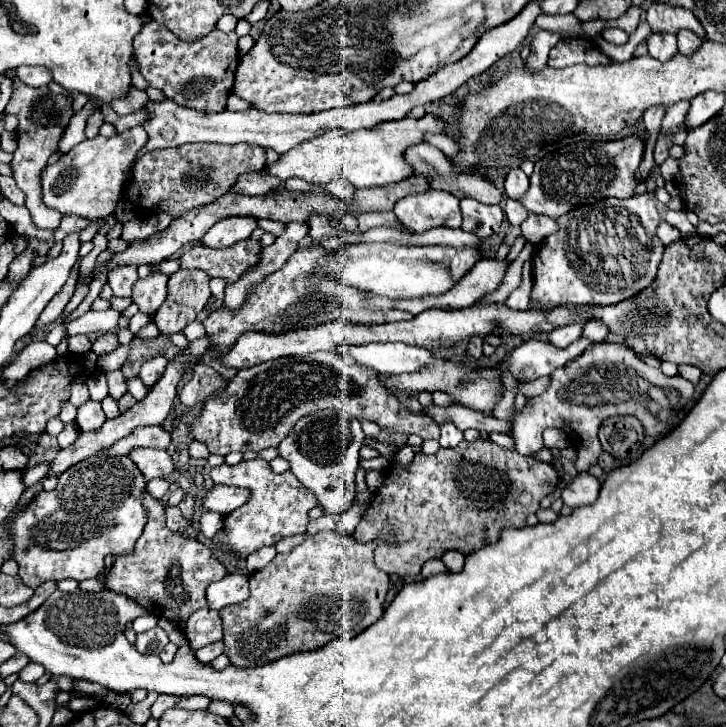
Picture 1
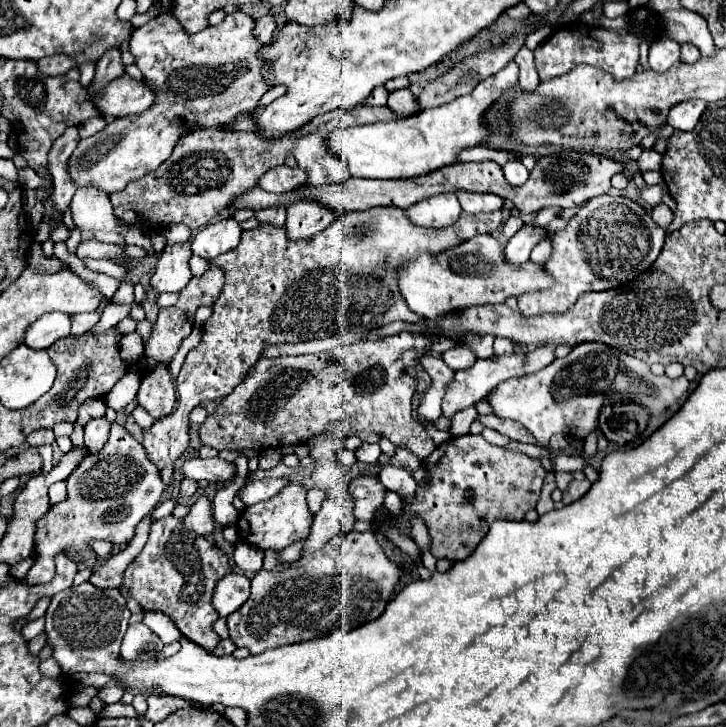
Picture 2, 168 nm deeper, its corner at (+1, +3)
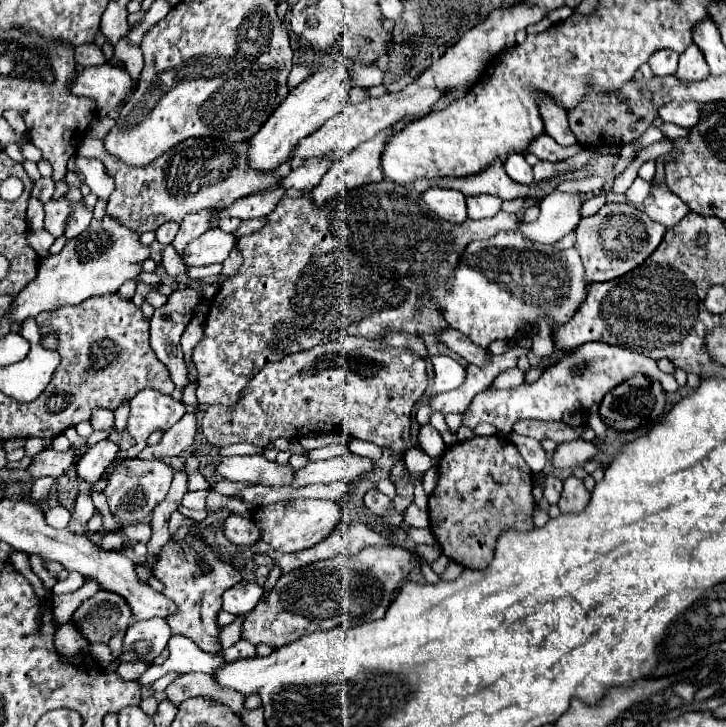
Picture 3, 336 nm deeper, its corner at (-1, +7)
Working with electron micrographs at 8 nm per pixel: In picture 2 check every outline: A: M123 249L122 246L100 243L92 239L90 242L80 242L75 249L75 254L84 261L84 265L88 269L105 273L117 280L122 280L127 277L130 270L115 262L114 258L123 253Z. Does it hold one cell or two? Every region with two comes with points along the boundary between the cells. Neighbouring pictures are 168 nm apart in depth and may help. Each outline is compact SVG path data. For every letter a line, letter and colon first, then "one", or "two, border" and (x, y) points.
A: two, border (81, 259), (85, 257), (113, 259)

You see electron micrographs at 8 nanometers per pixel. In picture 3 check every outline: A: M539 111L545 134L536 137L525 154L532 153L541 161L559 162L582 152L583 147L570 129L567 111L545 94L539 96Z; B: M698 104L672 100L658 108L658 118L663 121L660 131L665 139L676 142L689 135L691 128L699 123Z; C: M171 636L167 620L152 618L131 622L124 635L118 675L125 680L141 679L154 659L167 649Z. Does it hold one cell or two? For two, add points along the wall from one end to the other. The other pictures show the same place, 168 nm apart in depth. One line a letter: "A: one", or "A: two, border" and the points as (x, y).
A: two, border (545, 134), (549, 134), (560, 145), (569, 146), (577, 143)
B: two, border (663, 122), (666, 121), (690, 128)
C: two, border (120, 662), (144, 662), (149, 665)

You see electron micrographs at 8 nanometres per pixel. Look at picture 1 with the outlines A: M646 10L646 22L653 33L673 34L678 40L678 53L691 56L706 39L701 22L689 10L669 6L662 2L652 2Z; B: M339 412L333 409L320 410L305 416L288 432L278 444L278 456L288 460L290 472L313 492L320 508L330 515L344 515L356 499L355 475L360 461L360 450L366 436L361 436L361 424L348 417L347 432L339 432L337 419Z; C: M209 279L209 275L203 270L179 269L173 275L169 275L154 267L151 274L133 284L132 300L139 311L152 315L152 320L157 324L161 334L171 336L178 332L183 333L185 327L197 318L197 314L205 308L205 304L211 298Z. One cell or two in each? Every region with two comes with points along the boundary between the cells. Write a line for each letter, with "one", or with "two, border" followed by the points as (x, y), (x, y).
A: two, border (675, 34), (682, 28), (687, 28), (694, 32), (702, 41)
B: one
C: two, border (170, 275), (167, 280), (167, 294), (152, 315)

